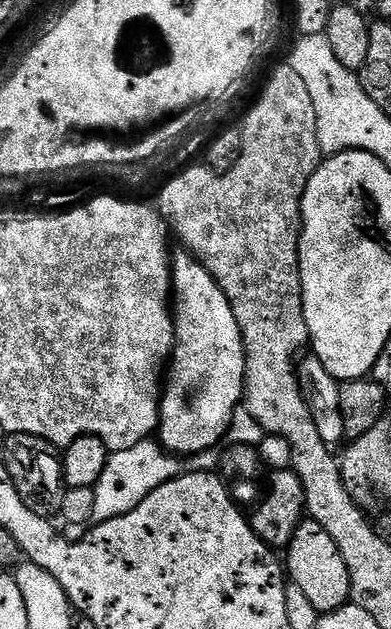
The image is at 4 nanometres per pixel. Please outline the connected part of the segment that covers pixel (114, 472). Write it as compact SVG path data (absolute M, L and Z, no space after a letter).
M146 440L135 444L135 448L123 448L114 450L107 460L107 468L103 470L103 476L93 487L95 492L95 516L93 522L106 522L115 520L143 504L155 488L175 480L183 473L182 459L176 454L169 453L160 441Z

